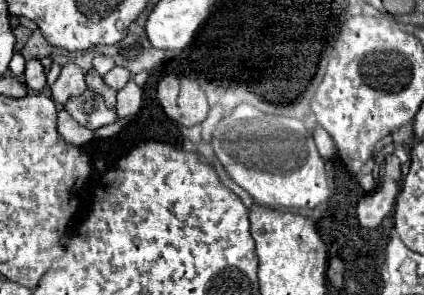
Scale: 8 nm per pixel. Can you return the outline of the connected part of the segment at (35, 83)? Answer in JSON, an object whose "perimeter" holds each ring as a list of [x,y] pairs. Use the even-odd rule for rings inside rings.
{"perimeter":[[[32,58],[26,62],[26,70],[24,70],[24,76],[26,76],[26,86],[32,88],[32,90],[42,90],[46,86],[46,74],[44,74],[44,68],[40,64],[40,60]]]}

